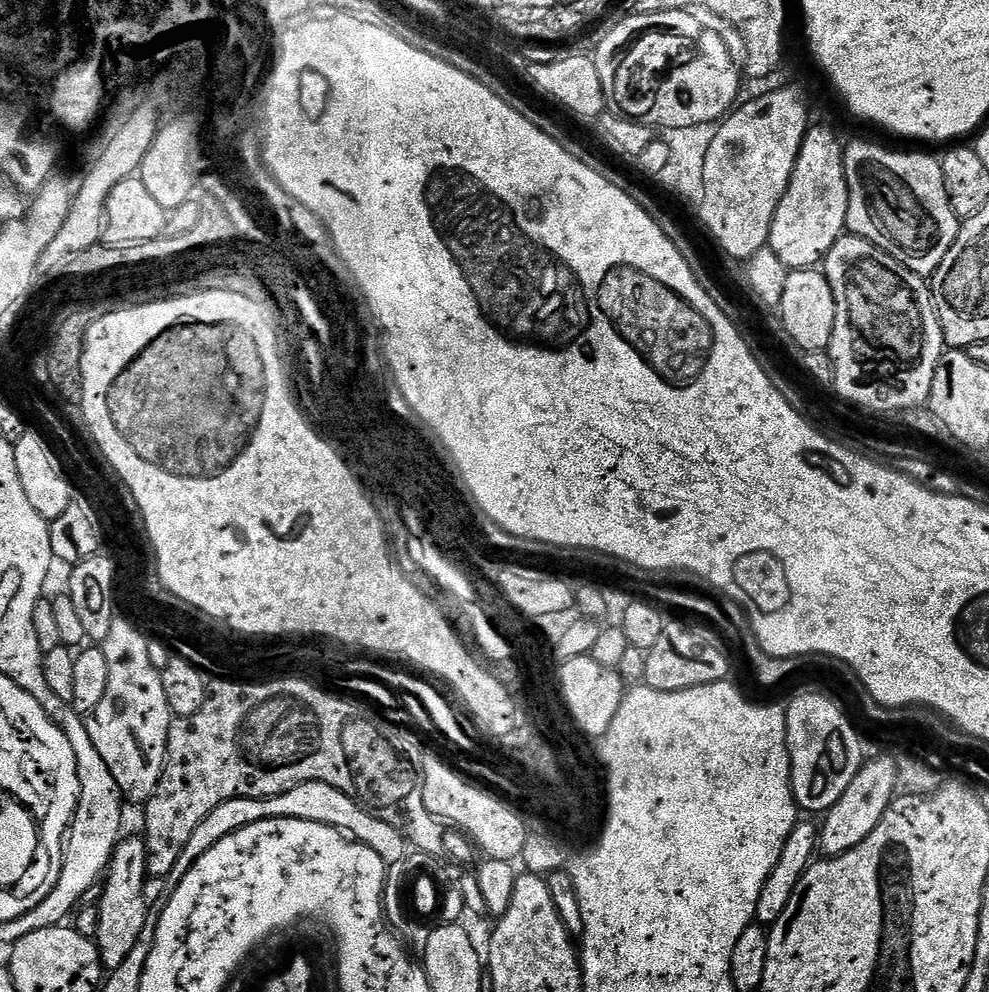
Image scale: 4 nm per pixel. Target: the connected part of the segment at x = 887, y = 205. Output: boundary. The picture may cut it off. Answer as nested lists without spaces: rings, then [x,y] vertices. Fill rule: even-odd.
[[[856,140],[843,151],[849,188],[847,231],[866,238],[906,270],[931,277],[954,246],[961,225],[946,194],[940,160],[924,152],[891,152],[868,140]]]

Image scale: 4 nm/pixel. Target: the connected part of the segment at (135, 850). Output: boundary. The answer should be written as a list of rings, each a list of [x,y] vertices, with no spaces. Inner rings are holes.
[[[125,835],[117,844],[108,871],[102,880],[98,914],[98,934],[94,938],[100,949],[100,963],[111,970],[122,966],[146,926],[150,901],[148,901],[148,850],[143,835]]]

